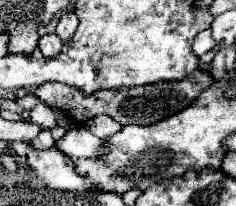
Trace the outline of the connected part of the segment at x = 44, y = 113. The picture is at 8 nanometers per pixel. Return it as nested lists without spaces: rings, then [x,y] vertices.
[[[46,105],[34,107],[34,109],[30,111],[30,119],[32,119],[34,123],[42,125],[42,127],[52,127],[52,125],[56,125],[56,117],[54,117],[54,113],[52,113]]]

